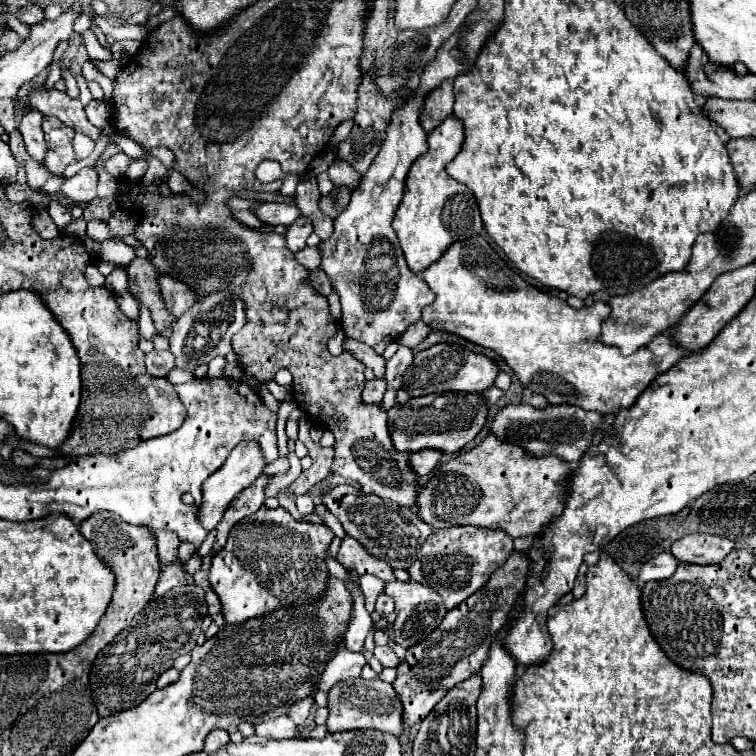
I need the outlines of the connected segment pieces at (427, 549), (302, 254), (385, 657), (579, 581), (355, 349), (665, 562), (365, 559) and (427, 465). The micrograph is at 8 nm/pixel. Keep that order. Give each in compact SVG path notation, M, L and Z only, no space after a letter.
M482 527L440 529L428 535L416 555L416 561L406 571L410 579L434 589L444 599L446 609L454 609L476 593L490 579L490 575L506 563L512 551L512 539L502 531L488 531Z
M304 247L302 251L294 253L294 257L296 257L296 261L298 261L300 265L304 265L306 269L320 265L320 253L318 253L316 247Z
M375 647L374 657L376 657L378 661L382 661L382 665L385 668L396 668L396 665L399 663L396 653L394 653L390 647Z
M582 563L580 571L578 571L578 577L576 577L576 583L574 583L574 589L572 589L574 599L580 599L584 595L584 591L586 591L586 569L588 569L588 565Z
M344 339L342 347L344 347L344 351L352 353L360 363L364 363L366 367L370 367L376 373L376 377L384 377L386 361L376 351L372 351L372 347L366 347L364 343L360 343L356 339Z
M660 553L658 557L650 559L648 563L642 565L640 569L640 579L642 581L660 581L660 579L668 579L678 567L678 561L674 559L672 553Z
M344 537L340 551L338 551L338 563L342 563L346 569L356 571L358 575L370 573L376 575L382 581L392 581L394 573L392 567L388 567L388 563L384 563L382 559L376 559L374 555L370 555L356 539L352 537Z
M416 451L408 457L408 465L412 467L412 471L418 475L418 477L424 477L428 473L434 471L434 467L440 463L440 457L442 453L440 451Z

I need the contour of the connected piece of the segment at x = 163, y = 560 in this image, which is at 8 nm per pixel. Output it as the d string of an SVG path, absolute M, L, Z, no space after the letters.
M160 531L160 533L156 533L156 541L158 541L160 565L170 565L170 563L178 561L180 539L176 539L176 535L172 535L172 531Z

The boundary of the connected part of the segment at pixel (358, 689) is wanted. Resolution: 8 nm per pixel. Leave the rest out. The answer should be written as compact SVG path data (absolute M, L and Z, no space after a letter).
M362 677L358 679L346 679L338 681L330 691L328 691L328 719L326 719L326 729L336 733L336 731L350 731L350 729L380 729L386 733L392 733L396 737L402 735L402 707L400 699L390 683L380 681L378 677L372 681L366 681Z

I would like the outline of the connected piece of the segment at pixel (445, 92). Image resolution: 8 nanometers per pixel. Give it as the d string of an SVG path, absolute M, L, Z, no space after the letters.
M444 81L444 85L440 85L438 89L434 89L424 103L422 115L420 115L420 123L424 127L426 133L434 131L450 113L452 113L452 105L454 105L454 91L452 91L452 83L454 81Z

